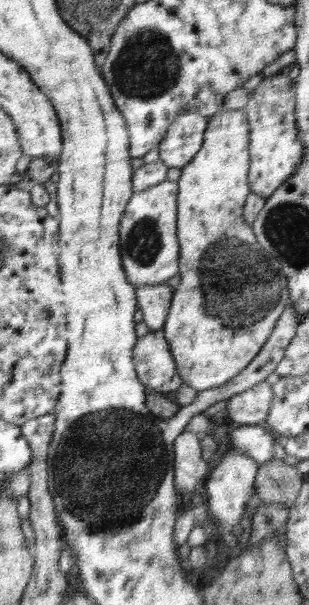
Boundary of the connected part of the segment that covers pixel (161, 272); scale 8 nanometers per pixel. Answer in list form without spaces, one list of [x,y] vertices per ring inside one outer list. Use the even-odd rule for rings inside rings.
[[[165,179],[163,182],[134,192],[127,202],[119,226],[119,253],[127,281],[137,288],[139,285],[165,283],[179,272],[179,238],[177,238],[177,195],[178,182]]]

